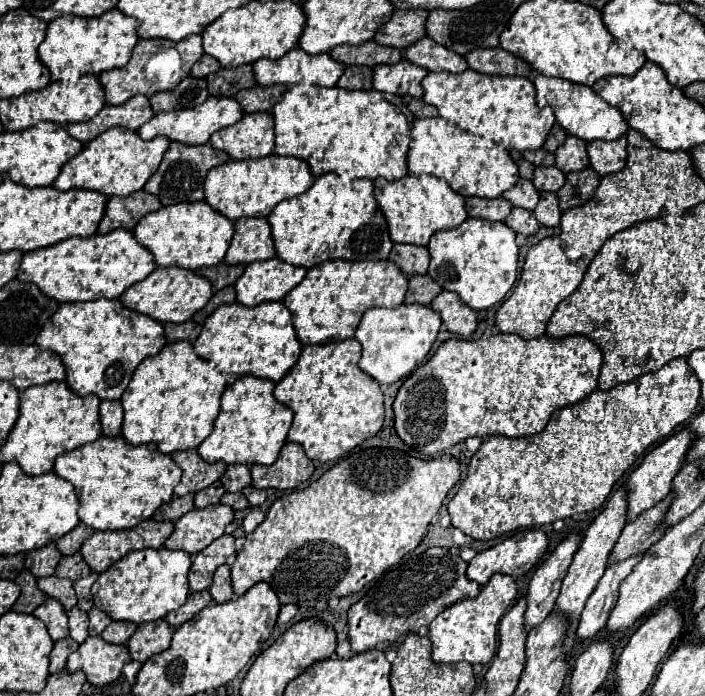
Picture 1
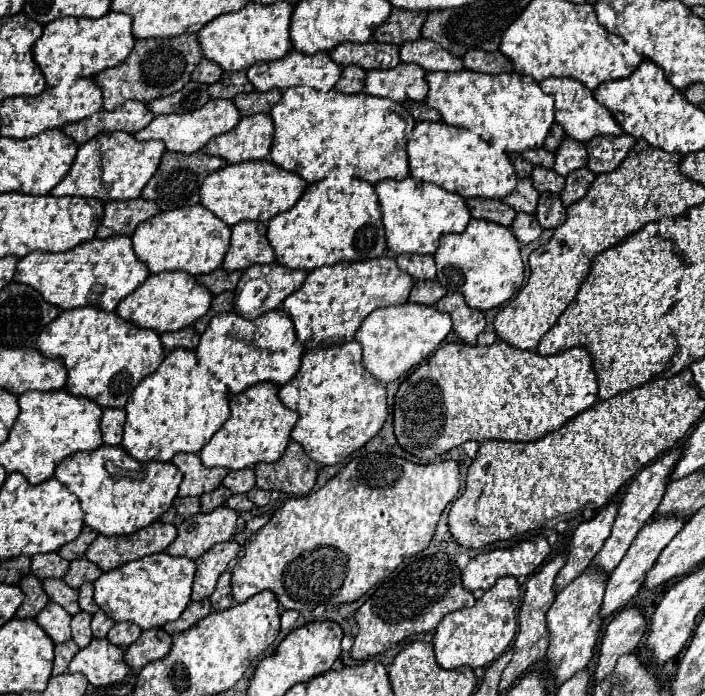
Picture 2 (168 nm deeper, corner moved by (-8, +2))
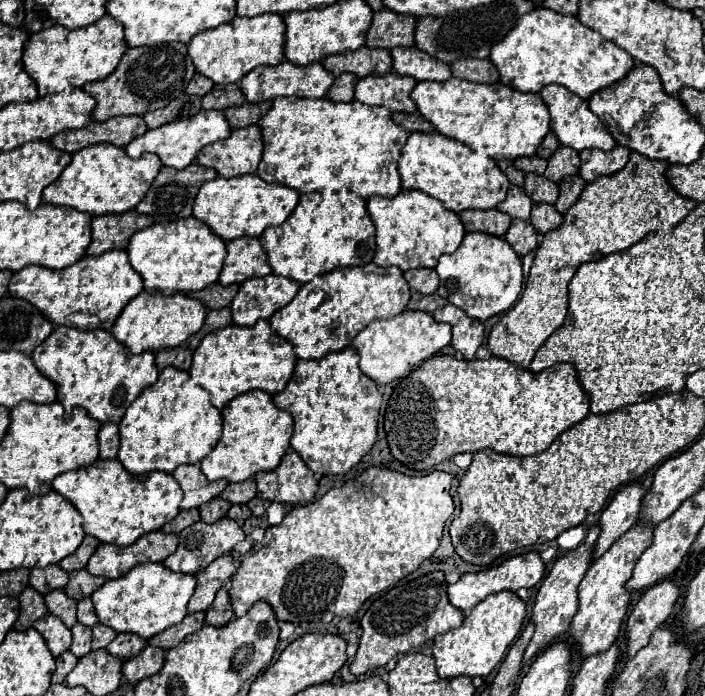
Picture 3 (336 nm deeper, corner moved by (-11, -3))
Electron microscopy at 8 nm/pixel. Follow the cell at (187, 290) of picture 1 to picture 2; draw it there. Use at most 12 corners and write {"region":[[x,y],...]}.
{"region":[[151,274],[115,312],[177,332],[211,308],[193,276]]}

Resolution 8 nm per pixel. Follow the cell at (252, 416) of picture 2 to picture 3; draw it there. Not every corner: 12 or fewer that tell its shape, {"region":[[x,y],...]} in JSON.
{"region":[[266,391],[222,409],[222,437],[200,463],[208,481],[274,471],[292,415]]}

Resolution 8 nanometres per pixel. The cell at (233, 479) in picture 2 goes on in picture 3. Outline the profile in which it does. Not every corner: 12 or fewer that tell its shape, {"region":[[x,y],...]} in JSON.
{"region":[[230,483],[222,493],[228,503],[244,505],[256,497],[256,483]]}

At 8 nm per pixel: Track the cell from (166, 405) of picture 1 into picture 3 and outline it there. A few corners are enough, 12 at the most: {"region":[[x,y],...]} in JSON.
{"region":[[166,367],[128,407],[134,475],[200,463],[222,435],[210,395]]}

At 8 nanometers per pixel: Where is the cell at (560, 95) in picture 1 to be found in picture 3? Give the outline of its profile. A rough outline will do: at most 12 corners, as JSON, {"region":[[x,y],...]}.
{"region":[[566,87],[540,97],[560,145],[610,151],[616,141]]}

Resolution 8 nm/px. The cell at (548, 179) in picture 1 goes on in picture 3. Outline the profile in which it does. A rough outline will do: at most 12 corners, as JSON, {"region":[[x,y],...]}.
{"region":[[526,173],[524,191],[534,203],[556,203],[558,185]]}

